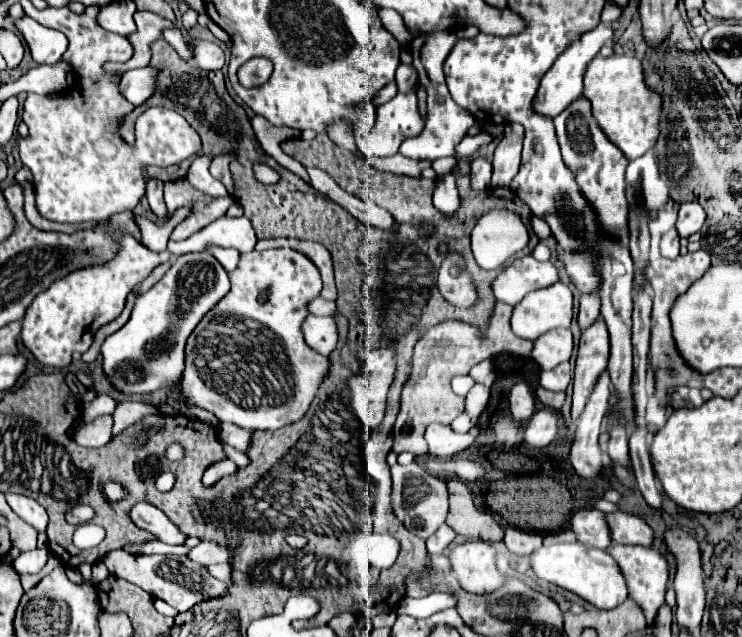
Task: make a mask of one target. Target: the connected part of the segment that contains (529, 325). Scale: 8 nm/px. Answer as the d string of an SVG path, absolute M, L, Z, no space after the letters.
M556 282L544 290L524 296L512 312L510 328L516 336L536 340L552 328L570 328L572 324L572 292L566 284Z

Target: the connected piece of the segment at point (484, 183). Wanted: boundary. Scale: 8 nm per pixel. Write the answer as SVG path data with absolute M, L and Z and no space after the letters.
M476 158L472 162L470 172L470 188L472 190L486 190L490 188L490 176L492 176L492 164L484 158Z

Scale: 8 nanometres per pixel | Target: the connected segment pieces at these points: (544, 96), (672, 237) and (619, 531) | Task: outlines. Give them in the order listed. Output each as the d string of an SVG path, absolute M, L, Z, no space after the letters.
M600 24L598 28L594 28L592 32L586 32L578 42L570 44L566 48L566 52L554 62L554 66L546 72L546 76L542 78L540 82L540 88L538 88L538 96L534 100L534 108L536 108L536 114L540 116L548 116L548 118L554 118L558 116L560 112L564 112L564 108L568 108L568 104L572 104L572 100L576 100L576 96L582 94L582 74L588 66L588 62L600 52L600 48L604 46L604 42L607 42L613 38L613 30L606 24Z
M670 228L666 234L662 234L662 240L660 240L660 252L664 258L670 258L674 260L678 256L678 250L680 250L680 244L678 244L678 234L676 234L676 228Z
M620 510L606 516L608 516L608 528L612 528L612 542L652 546L652 530L644 522L644 518Z

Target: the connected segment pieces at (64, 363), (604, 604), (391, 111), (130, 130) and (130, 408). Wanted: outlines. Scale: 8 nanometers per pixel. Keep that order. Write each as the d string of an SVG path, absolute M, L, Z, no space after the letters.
M20 168L16 172L16 184L22 186L24 192L24 214L28 218L28 222L34 228L46 230L46 232L78 232L78 230L90 230L96 226L104 226L104 230L112 236L114 244L118 246L118 252L112 260L104 262L104 264L96 264L96 266L88 266L82 268L78 272L70 272L68 276L62 276L60 280L54 280L50 284L48 290L40 292L32 304L26 308L26 314L22 318L22 344L30 350L30 354L42 364L42 366L52 366L52 368L68 368L70 366L70 358L74 352L86 352L92 344L92 336L98 328L102 328L104 324L108 324L110 320L114 320L114 316L118 316L124 308L126 296L134 290L134 286L138 286L156 266L160 266L162 262L170 262L172 254L170 252L152 252L146 246L142 246L140 242L136 242L132 238L132 234L124 232L124 230L112 230L108 226L108 220L98 220L98 222L80 222L80 224L58 224L58 222L50 222L44 220L38 212L36 212L36 204L34 204L34 186L32 186L32 172L28 168Z
M580 542L574 544L554 544L554 546L542 546L532 552L530 556L530 566L534 574L558 588L564 588L568 592L574 592L588 604L600 608L600 610L612 610L620 606L628 598L626 582L624 576L620 574L618 564L608 556L604 550L598 548L588 548Z
M416 92L396 94L390 102L378 106L374 128L366 134L366 156L392 156L398 152L402 140L422 134L424 118L418 110Z
M136 106L128 116L124 116L124 120L120 122L120 136L124 136L124 142L132 144L134 140L134 122L140 116L140 106Z
M146 402L120 404L120 412L112 414L112 420L114 420L112 422L112 438L116 438L126 428L138 424L142 418L146 418L150 414L158 414L158 408L154 404L146 404Z

